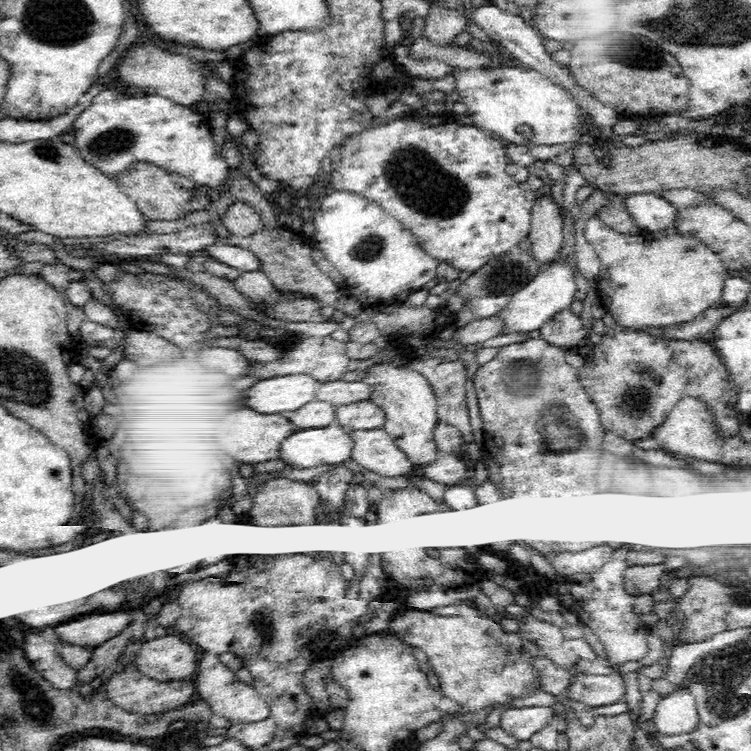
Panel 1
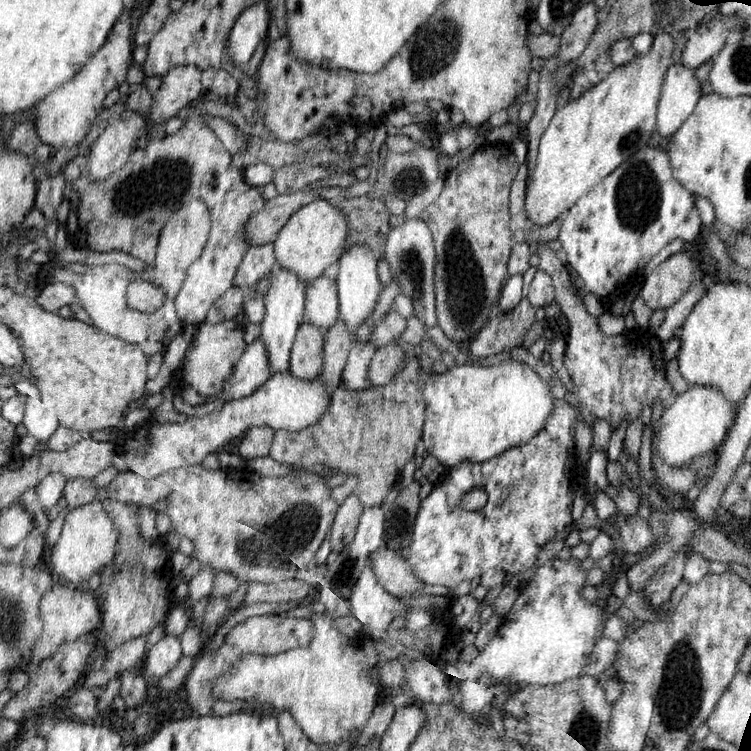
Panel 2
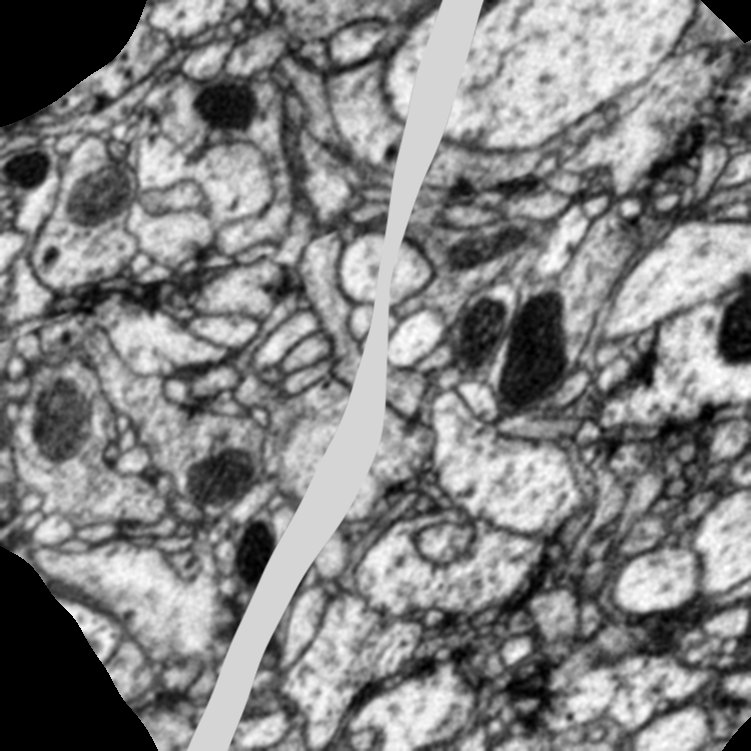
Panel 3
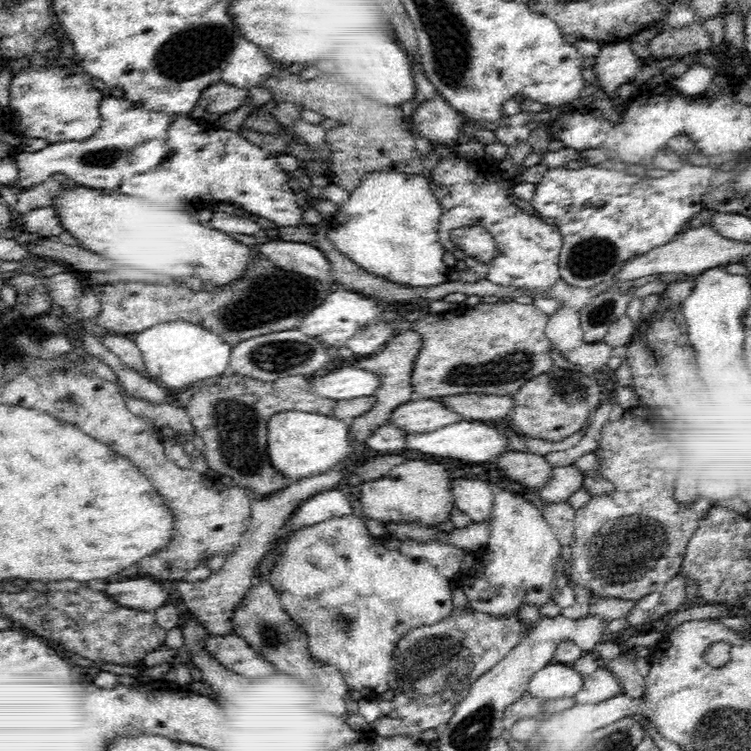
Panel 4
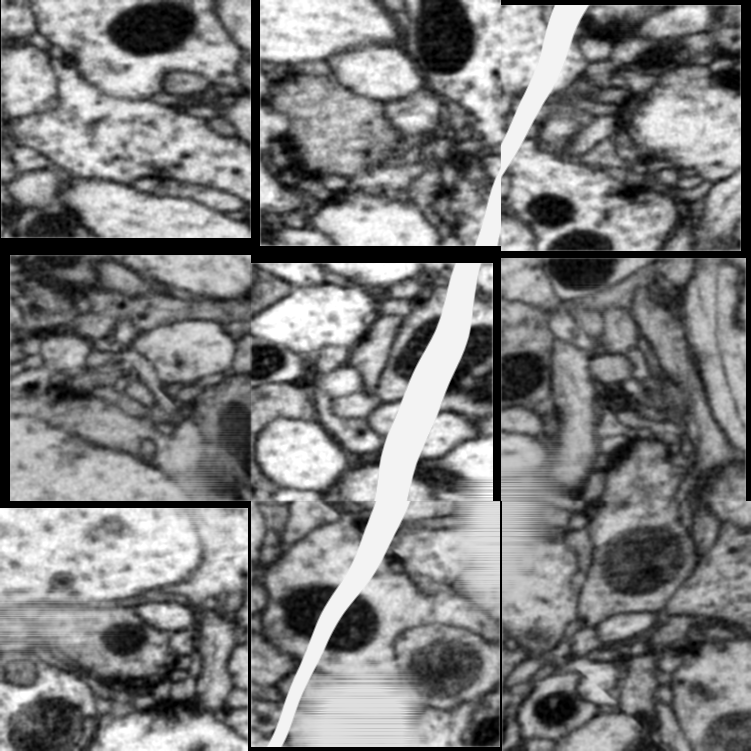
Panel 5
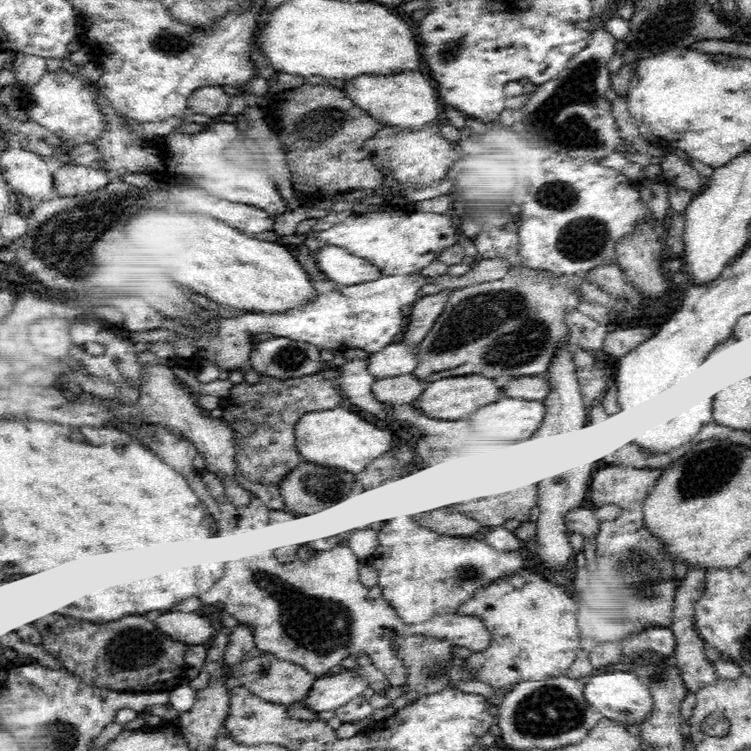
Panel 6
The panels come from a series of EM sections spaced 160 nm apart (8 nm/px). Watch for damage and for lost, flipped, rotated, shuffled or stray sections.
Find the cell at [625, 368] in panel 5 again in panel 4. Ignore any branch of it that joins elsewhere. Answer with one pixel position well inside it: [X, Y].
[590, 356]

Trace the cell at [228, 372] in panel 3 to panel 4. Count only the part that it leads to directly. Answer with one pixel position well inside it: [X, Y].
[532, 470]

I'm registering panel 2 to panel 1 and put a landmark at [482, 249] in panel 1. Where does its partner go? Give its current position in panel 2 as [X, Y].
[432, 517]

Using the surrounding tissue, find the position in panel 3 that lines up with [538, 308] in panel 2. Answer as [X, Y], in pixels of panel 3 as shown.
[600, 398]

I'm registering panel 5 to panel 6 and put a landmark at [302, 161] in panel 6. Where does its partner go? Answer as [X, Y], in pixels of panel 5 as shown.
[289, 148]

